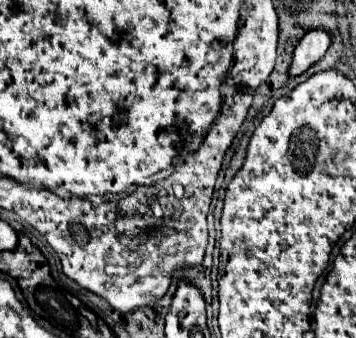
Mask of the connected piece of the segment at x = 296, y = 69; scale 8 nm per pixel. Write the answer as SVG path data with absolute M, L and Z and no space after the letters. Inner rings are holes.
M315 28L309 30L297 44L295 54L293 54L293 64L289 68L291 76L297 76L301 72L305 72L311 64L315 64L319 58L323 58L323 54L329 50L331 46L331 32L323 30L323 28Z

